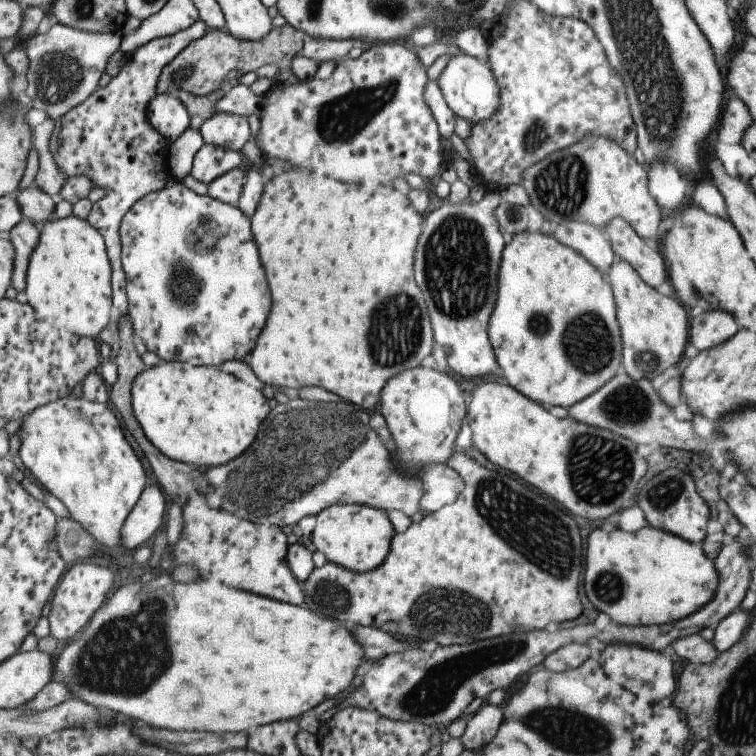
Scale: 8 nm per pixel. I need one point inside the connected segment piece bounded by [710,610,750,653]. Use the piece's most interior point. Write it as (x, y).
(727, 631)

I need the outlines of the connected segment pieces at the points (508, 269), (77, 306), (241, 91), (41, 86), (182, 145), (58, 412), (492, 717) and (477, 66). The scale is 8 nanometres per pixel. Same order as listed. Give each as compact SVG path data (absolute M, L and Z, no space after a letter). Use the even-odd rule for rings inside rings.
M522 224L515 227L512 232L510 243L504 248L503 258L500 264L499 290L497 295L497 308L493 309L492 320L490 322L489 334L492 345L495 348L496 357L500 364L500 374L502 374L507 384L511 385L517 392L524 394L527 398L533 399L544 406L562 406L570 409L574 404L582 401L597 389L603 388L605 384L615 374L615 368L621 362L621 345L619 342L619 330L615 322L616 308L613 308L613 294L609 284L603 280L603 276L597 269L574 248L562 243L553 233L546 234L535 231L529 232Z
M72 214L64 219L51 219L43 224L41 232L28 268L28 284L24 290L27 302L36 310L41 321L98 340L99 334L112 324L115 311L112 285L114 272L105 237L88 220L79 220Z
M234 85L221 100L218 100L214 112L238 114L242 117L249 115L259 117L262 111L263 95L259 96L254 92L255 90L251 90L251 87L246 85Z
M59 22L47 32L32 36L26 41L24 48L30 60L30 67L26 74L28 82L26 95L31 98L35 108L41 109L49 117L62 119L69 111L72 111L96 92L99 88L99 76L105 72L109 58L121 48L122 42L123 36L120 33L82 31Z
M193 126L186 128L172 143L168 163L174 179L182 180L192 172L198 150L205 144L202 131Z
M69 395L27 413L17 434L21 442L17 462L35 476L45 492L58 498L69 510L71 518L94 536L99 544L109 548L122 545L120 536L123 525L133 506L141 498L143 490L147 488L147 472L141 458L127 442L115 408L111 408L109 402L93 402L83 396L73 398Z
M483 703L468 722L461 738L463 750L482 751L500 732L504 724L504 709L494 704Z
M465 53L453 55L437 82L451 110L471 124L488 121L489 117L495 116L500 110L500 84L487 61Z

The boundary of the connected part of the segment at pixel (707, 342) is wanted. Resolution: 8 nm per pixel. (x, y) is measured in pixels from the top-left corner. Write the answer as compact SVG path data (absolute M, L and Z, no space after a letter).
M704 311L691 320L688 346L695 351L708 350L725 342L737 332L737 323L725 312Z

